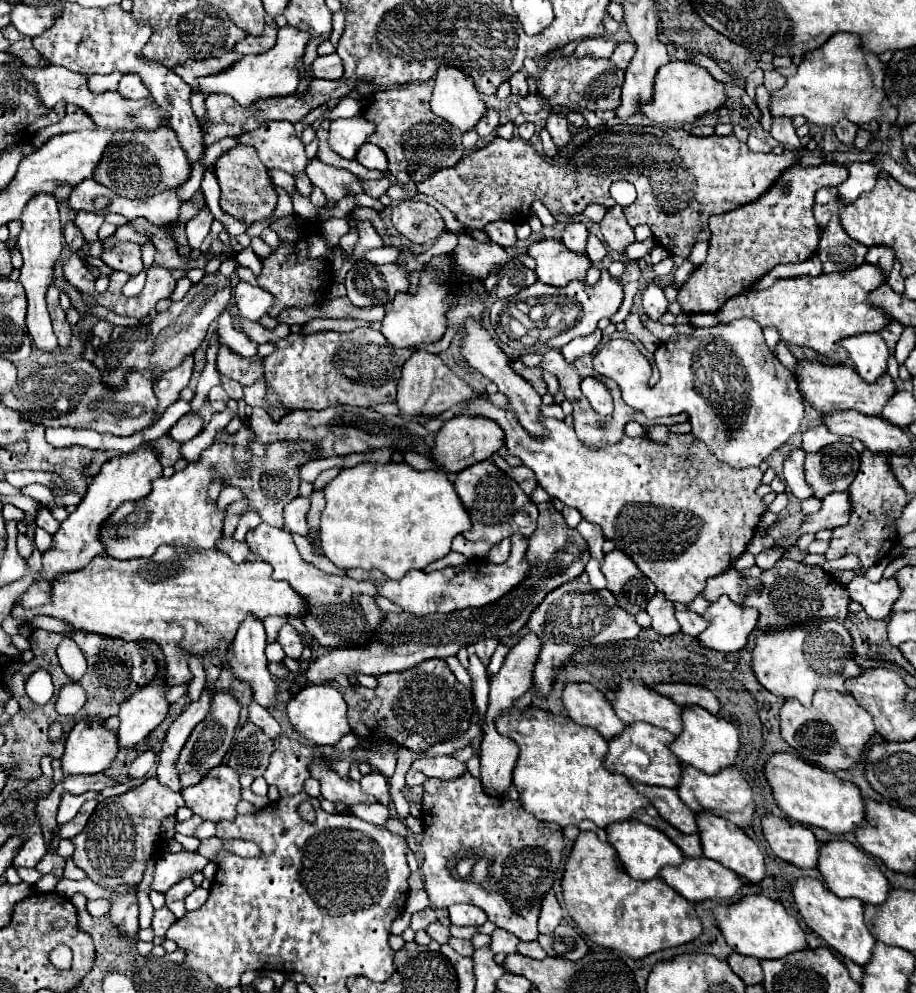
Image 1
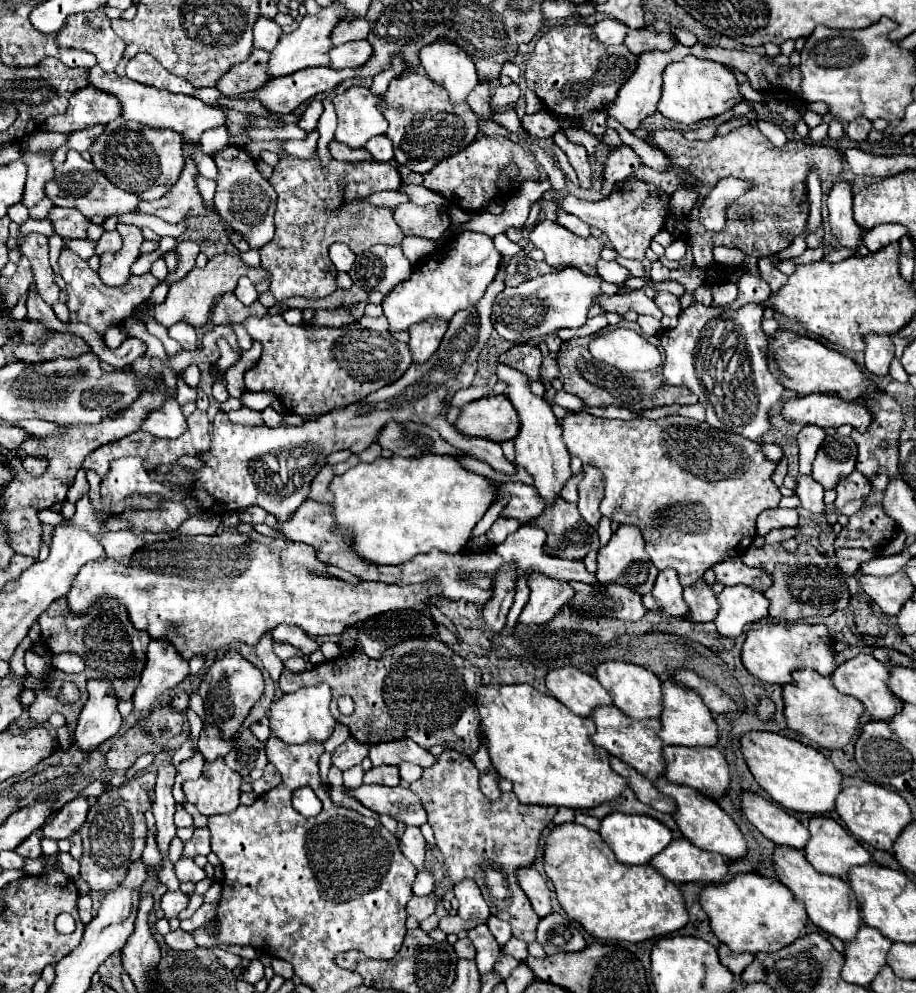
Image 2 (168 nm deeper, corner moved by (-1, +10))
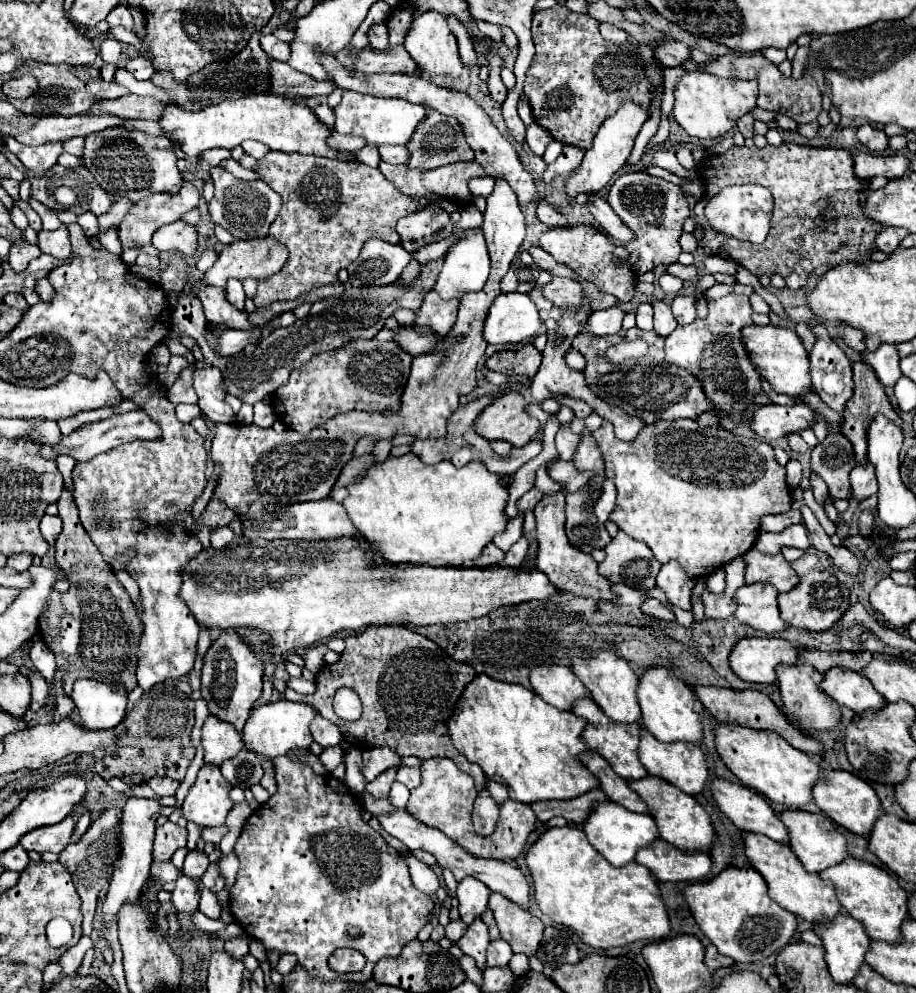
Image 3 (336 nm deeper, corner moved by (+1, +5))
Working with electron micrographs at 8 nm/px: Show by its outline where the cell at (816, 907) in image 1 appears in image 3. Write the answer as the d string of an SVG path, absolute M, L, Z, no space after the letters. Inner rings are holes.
M743 833L743 839L745 839L745 853L751 865L763 875L763 879L769 885L769 895L775 897L779 905L783 905L787 911L803 917L809 923L823 923L837 917L837 913L841 911L841 903L837 899L835 887L823 883L819 873L807 873L789 845L777 843L769 837L761 837L757 833Z

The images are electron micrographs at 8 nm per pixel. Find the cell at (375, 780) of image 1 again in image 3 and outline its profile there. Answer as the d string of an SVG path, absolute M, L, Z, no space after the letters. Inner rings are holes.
M393 767L393 769L383 771L383 775L379 775L375 781L367 783L365 791L367 791L367 793L371 793L373 797L377 797L377 799L387 799L387 797L389 797L391 783L395 781L395 773L397 773L397 769L395 769L395 767Z

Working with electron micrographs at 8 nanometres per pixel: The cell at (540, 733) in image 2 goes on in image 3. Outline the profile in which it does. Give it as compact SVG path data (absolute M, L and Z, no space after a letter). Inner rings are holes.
M477 675L461 695L461 703L451 717L451 739L455 747L471 761L481 765L489 779L497 779L507 785L509 797L519 803L535 803L535 801L567 801L575 799L591 789L597 789L599 779L589 773L589 769L581 763L579 755L587 751L583 743L583 729L587 721L577 717L571 711L559 711L557 707L545 703L539 695L531 695L531 689L523 685L499 683L489 679L487 675Z

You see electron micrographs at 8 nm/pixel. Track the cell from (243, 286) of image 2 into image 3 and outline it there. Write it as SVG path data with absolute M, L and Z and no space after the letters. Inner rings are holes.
M229 279L227 287L225 287L225 293L227 293L227 299L231 301L233 307L237 307L239 311L243 311L243 305L245 305L245 291L243 291L243 285L239 279Z

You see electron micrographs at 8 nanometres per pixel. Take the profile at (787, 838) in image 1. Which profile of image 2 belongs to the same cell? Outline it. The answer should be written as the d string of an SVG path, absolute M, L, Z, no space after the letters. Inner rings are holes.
M743 790L741 808L745 818L771 842L779 846L805 848L809 842L809 830L795 816L787 814L783 806L755 794Z

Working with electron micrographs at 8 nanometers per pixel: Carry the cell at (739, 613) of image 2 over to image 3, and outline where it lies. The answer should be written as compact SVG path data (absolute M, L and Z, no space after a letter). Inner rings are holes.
M743 585L737 589L735 597L735 613L733 617L767 635L787 629L787 623L779 617L777 607L777 591L767 585Z

